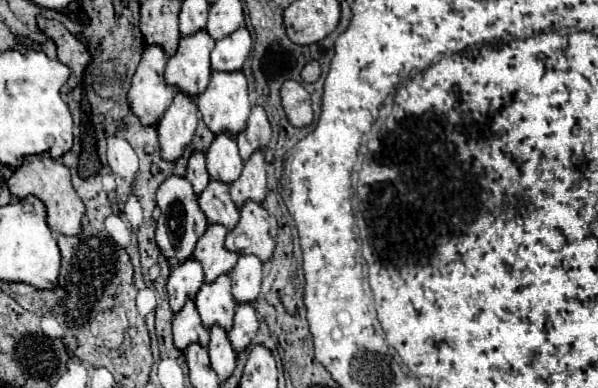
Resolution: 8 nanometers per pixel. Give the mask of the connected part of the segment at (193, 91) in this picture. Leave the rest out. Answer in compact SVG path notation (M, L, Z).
M198 31L196 35L182 37L178 51L168 59L164 79L166 85L176 87L178 91L198 97L208 87L210 81L210 51L214 47L214 39L206 31Z

